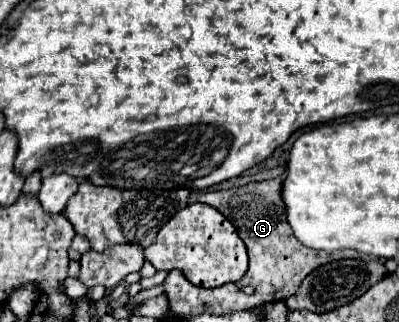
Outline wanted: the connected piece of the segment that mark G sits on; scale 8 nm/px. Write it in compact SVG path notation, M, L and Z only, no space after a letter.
M279 176L273 180L255 182L255 184L247 184L247 186L239 186L239 188L231 188L231 190L201 192L197 196L199 202L215 206L219 212L223 212L225 218L231 220L233 226L237 228L239 238L245 242L247 254L249 254L249 270L237 282L237 286L243 288L243 286L251 284L255 288L255 292L251 296L253 306L289 298L291 294L297 292L303 278L321 264L341 260L341 258L361 258L361 254L355 250L317 252L317 250L303 246L295 238L295 234L287 222L287 212L285 212L283 198L281 198L281 186L283 186L283 178Z

